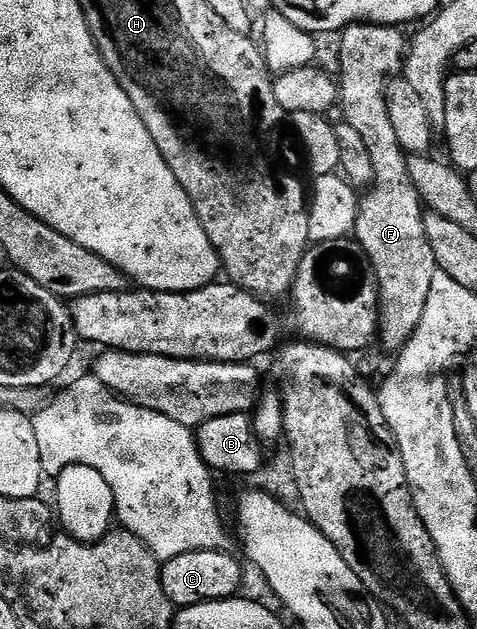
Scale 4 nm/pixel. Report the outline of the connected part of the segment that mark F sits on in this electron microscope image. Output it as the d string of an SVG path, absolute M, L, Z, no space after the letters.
M354 23L339 33L340 86L339 107L344 107L343 123L354 126L362 134L374 162L370 190L359 201L354 239L366 250L368 261L380 284L380 330L378 344L391 354L399 353L422 322L426 298L430 298L430 282L434 282L436 259L430 250L430 238L424 225L425 207L410 178L408 156L398 142L394 122L390 122L388 98L390 81L404 70L409 41L399 27L382 24Z

